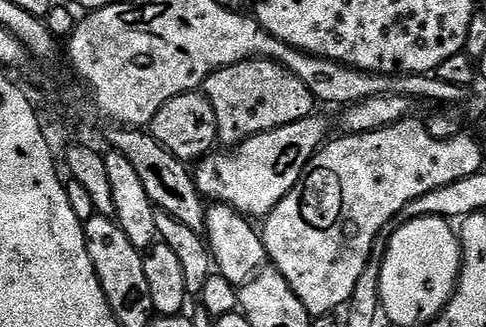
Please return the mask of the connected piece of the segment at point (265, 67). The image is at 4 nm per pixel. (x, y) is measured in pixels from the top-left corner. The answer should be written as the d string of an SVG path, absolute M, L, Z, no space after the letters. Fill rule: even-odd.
M246 59L222 67L203 82L201 90L217 117L218 142L227 149L238 147L254 135L307 119L317 107L304 82L271 59Z

